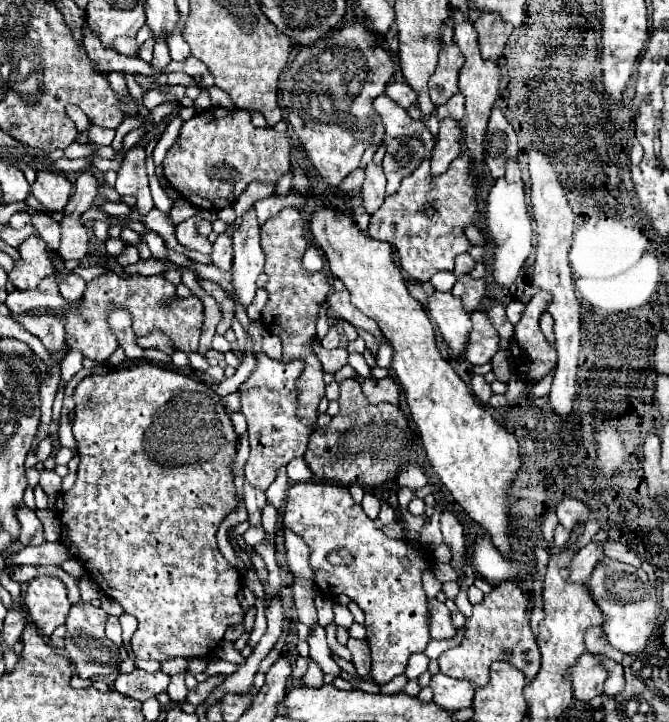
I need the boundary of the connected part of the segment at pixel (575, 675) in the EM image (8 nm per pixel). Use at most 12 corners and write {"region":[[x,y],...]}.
{"region":[[584,653],[568,669],[572,693],[590,701],[604,693],[608,673]]}

